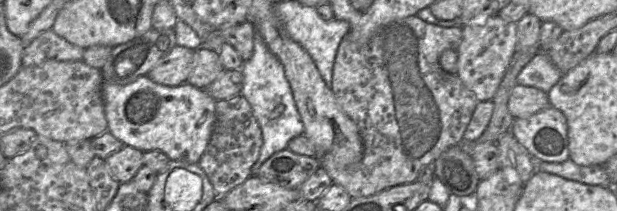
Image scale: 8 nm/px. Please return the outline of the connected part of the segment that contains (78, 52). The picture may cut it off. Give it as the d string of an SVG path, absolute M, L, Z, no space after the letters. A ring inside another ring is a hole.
M49 29L24 45L21 64L22 67L36 67L53 60L82 61L84 50Z

